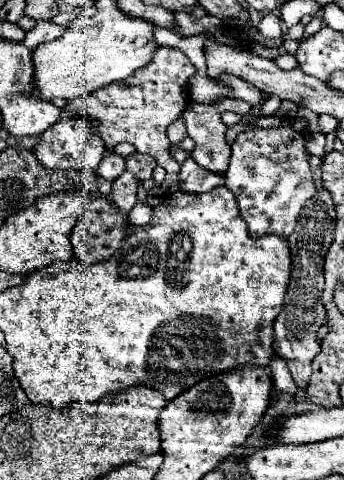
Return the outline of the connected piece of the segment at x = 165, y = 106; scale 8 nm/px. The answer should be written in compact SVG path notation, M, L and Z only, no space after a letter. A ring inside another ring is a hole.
M158 46L152 62L130 74L124 82L112 82L112 86L104 86L104 90L96 90L86 94L84 98L74 98L68 102L66 110L70 114L80 114L84 118L96 120L100 126L100 134L108 150L112 150L120 142L130 142L138 152L150 154L158 164L166 168L164 186L166 192L178 190L178 168L176 160L170 155L170 140L166 136L166 128L182 116L182 110L188 104L188 78L194 74L194 66L184 56L182 50L170 46Z

